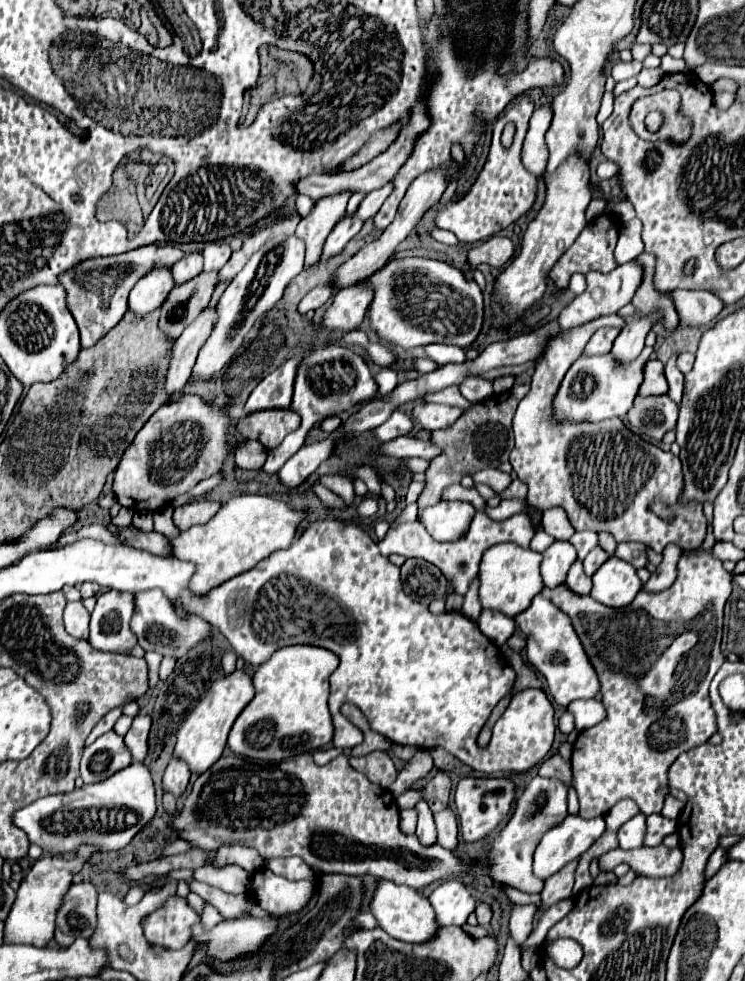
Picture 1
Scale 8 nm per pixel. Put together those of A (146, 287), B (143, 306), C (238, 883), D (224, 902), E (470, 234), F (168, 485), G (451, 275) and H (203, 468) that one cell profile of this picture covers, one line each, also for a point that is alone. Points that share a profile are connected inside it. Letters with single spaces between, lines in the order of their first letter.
A B
C
D
E
F H
G

